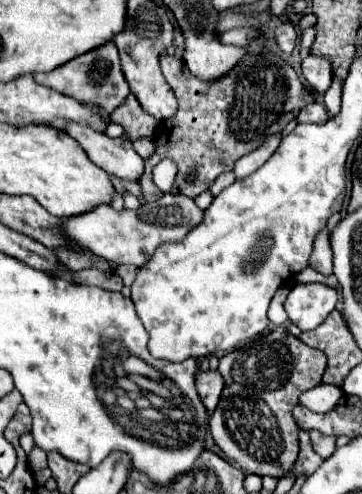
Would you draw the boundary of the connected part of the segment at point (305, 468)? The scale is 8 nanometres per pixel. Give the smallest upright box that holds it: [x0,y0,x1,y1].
[294,431,322,476]

